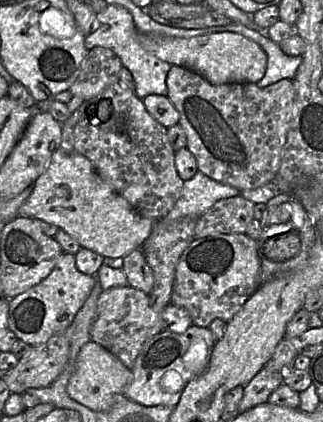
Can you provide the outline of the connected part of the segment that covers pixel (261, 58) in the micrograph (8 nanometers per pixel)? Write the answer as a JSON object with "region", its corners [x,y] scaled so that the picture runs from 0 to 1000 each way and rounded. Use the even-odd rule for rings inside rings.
{"region":[[[430,76],[430,102],[461,126],[529,154],[594,166],[663,201],[799,197],[820,178],[827,130],[786,97],[728,78],[659,78],[591,90],[461,83]]]}

